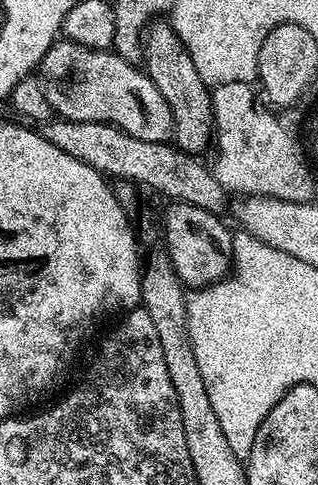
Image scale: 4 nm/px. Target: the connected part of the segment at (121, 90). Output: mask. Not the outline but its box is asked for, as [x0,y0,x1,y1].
[37,41,173,143]

